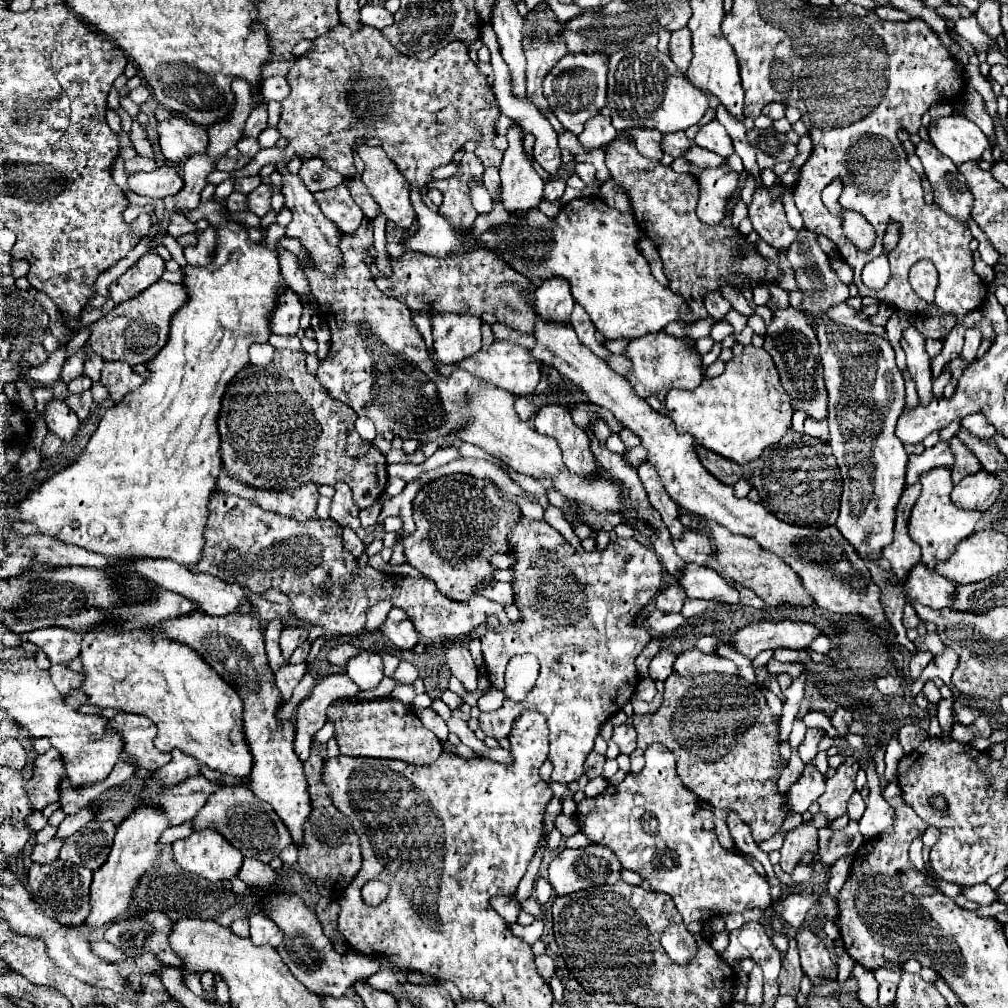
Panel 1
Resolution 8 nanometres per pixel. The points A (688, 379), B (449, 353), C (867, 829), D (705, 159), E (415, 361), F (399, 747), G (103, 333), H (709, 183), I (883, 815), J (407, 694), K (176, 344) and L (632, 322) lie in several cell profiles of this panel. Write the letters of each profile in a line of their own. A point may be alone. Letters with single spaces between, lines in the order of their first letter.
A
B
C I
D
E
F
G
H
J
K
L

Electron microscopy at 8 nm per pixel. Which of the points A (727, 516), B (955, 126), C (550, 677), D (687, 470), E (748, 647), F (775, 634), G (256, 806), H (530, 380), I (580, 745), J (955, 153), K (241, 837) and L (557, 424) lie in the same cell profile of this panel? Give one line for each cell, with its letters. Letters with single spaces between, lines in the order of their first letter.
A D
B J
C I
E F
G K
H
L

